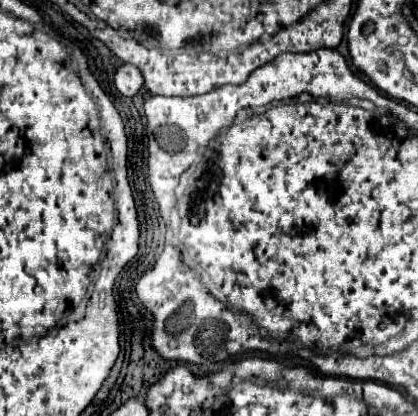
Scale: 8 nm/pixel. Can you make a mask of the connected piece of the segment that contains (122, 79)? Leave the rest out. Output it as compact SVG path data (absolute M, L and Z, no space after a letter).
M123 63L121 67L117 67L117 71L113 75L113 81L115 81L115 87L125 97L133 97L141 89L141 85L143 85L141 71L135 65L127 65L127 63Z

